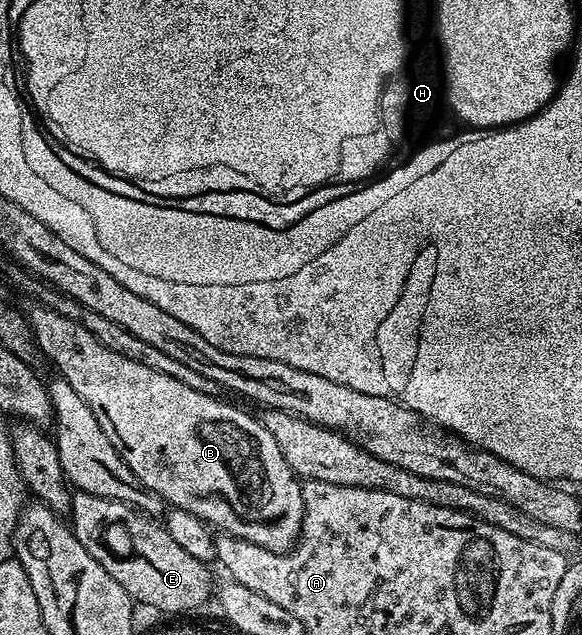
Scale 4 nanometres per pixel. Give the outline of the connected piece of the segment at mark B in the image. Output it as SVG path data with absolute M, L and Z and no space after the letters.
M34 306L31 309L28 312L29 324L31 330L34 331L35 342L39 344L40 350L44 352L54 368L58 367L57 375L66 380L68 386L72 386L72 390L76 390L76 394L80 394L80 398L84 398L84 402L88 402L88 410L92 410L92 414L96 414L96 422L100 422L100 430L104 430L104 434L108 434L108 442L112 442L112 446L116 446L116 450L120 454L120 458L124 458L128 470L132 470L132 474L136 474L136 478L140 478L140 482L144 482L148 491L161 496L171 509L179 508L182 511L187 511L188 514L194 515L209 525L211 529L228 536L238 536L261 548L267 548L273 552L285 552L298 543L298 535L302 533L302 519L306 505L302 497L302 480L295 476L294 471L288 466L288 462L284 462L284 454L280 454L280 446L276 446L276 438L272 438L272 434L268 434L268 430L257 415L249 416L244 409L218 400L222 398L217 395L192 390L192 386L184 386L184 382L176 382L176 378L168 378L168 374L160 374L160 370L152 370L140 362L132 362L129 358L124 358L124 354L116 354L116 350L108 350L108 346L104 346L104 342L100 342L95 336L88 334L88 330L84 330L84 326L72 322L72 318L64 318L64 314L56 314L56 310L41 306Z

